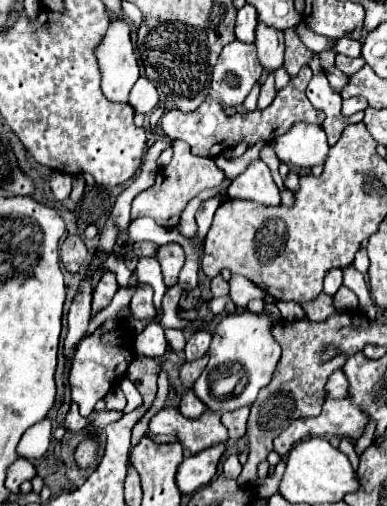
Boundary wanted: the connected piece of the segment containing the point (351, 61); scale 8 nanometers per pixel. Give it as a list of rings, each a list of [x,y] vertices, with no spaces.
[[[337,54],[335,58],[335,66],[346,75],[352,75],[358,72],[365,65],[362,57],[350,58],[343,54]]]

